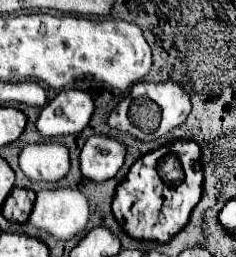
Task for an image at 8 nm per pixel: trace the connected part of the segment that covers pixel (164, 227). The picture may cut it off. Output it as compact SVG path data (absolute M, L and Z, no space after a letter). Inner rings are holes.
M182 139L182 141L170 143L168 147L146 153L130 167L126 179L116 187L116 195L112 201L114 217L118 219L118 223L124 227L124 231L130 237L146 239L146 241L150 241L150 239L168 241L188 223L190 211L196 207L196 203L200 201L200 195L202 195L204 175L202 175L202 169L196 169L196 165L200 163L200 157L202 157L200 145L196 141ZM164 153L176 153L176 157L180 159L182 169L186 173L186 177L180 185L166 185L158 175L158 159Z

